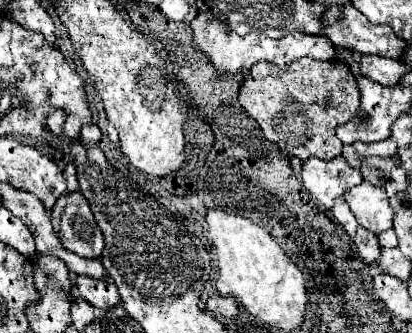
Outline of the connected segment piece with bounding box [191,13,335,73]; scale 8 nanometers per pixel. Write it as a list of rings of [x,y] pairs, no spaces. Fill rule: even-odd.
[[[199,13],[191,21],[191,29],[195,35],[195,43],[201,47],[201,51],[207,55],[207,59],[215,65],[215,69],[219,73],[249,69],[251,63],[257,63],[257,61],[271,61],[277,67],[289,67],[295,59],[301,59],[301,57],[313,57],[313,59],[321,59],[321,61],[335,59],[335,47],[329,41],[329,37],[325,37],[325,35],[289,33],[289,37],[271,39],[271,37],[265,37],[265,33],[249,33],[249,35],[241,37],[233,29],[229,29],[229,25],[215,19],[211,13]]]

